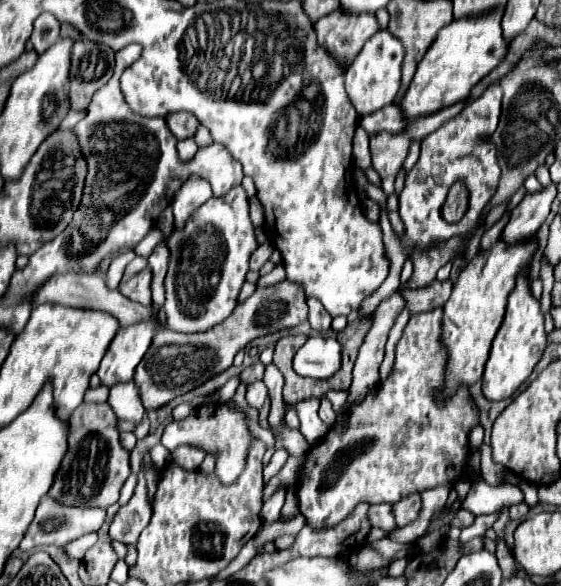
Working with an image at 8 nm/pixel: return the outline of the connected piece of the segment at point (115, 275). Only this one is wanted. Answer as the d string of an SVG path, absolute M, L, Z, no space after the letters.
M128 250L128 252L124 252L124 254L120 254L120 256L116 256L112 262L110 262L110 266L108 266L108 272L106 272L106 284L110 286L110 288L114 288L114 286L118 286L120 284L120 280L122 280L122 274L124 274L124 268L126 268L126 264L134 258L136 254L132 252L132 250Z

